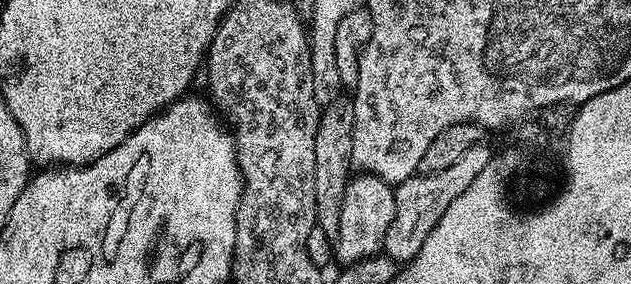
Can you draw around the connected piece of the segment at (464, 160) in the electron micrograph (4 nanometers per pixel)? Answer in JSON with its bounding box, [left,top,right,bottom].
[382,142,492,265]

